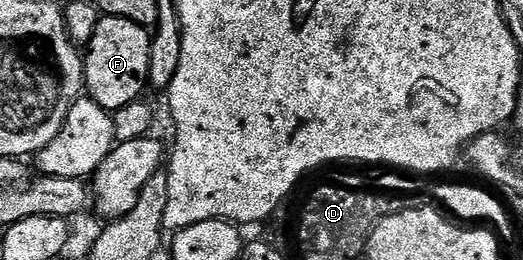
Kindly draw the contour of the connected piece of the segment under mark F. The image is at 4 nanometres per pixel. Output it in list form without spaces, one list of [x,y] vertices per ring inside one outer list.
[[[101,16],[94,35],[88,40],[84,53],[84,88],[87,96],[93,97],[102,108],[115,111],[126,107],[126,103],[141,100],[143,89],[148,85],[148,68],[152,39],[149,30],[143,25],[121,17]]]

